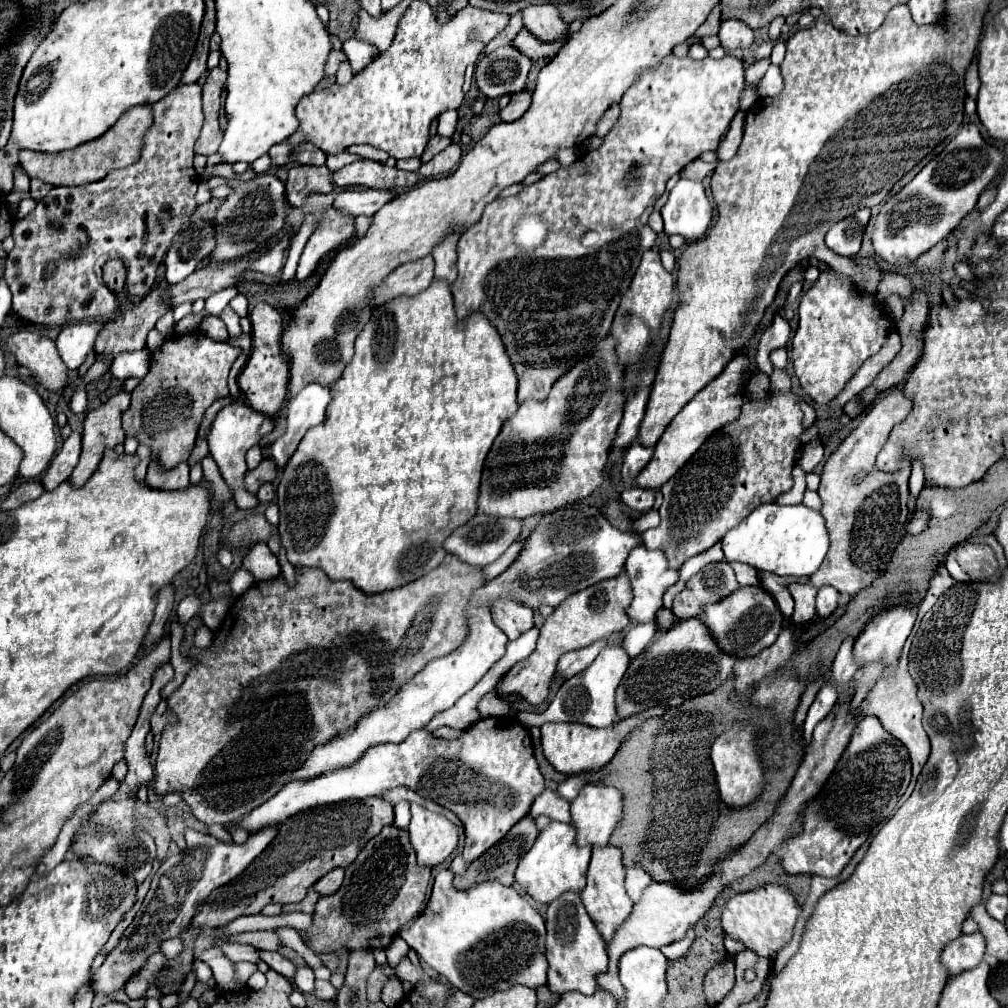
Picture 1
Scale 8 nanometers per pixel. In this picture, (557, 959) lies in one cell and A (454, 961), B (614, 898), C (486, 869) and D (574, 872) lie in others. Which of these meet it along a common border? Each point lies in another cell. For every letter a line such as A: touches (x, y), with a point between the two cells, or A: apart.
A: touches (545, 951)
B: touches (592, 918)
C: apart
D: touches (563, 893)

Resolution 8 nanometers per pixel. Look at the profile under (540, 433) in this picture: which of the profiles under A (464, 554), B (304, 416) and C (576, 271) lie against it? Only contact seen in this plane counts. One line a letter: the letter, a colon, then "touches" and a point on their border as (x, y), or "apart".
A: touches (498, 517)
B: apart
C: touches (563, 375)

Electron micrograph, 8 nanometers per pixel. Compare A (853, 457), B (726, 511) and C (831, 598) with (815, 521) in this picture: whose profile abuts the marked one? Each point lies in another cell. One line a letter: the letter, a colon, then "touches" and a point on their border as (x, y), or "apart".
A: touches (828, 546)
B: touches (744, 518)
C: apart

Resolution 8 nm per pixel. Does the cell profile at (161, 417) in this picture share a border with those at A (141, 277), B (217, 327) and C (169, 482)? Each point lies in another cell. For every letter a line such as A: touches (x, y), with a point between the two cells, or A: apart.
A: apart
B: touches (211, 337)
C: touches (166, 469)

